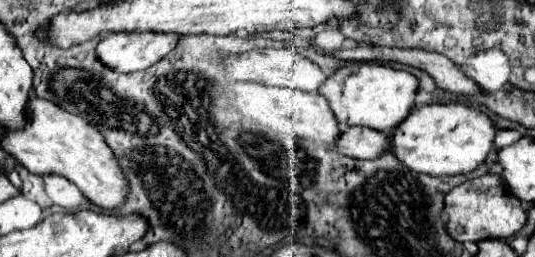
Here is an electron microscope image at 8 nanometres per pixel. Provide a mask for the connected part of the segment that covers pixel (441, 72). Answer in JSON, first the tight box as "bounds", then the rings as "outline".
{"bounds":[375,48,479,94],"outline":[[[375,48],[375,52],[381,54],[381,60],[387,62],[399,62],[407,66],[415,66],[419,70],[425,70],[431,74],[439,88],[457,92],[457,94],[479,94],[479,84],[467,78],[447,56],[419,50],[419,48]]]}

